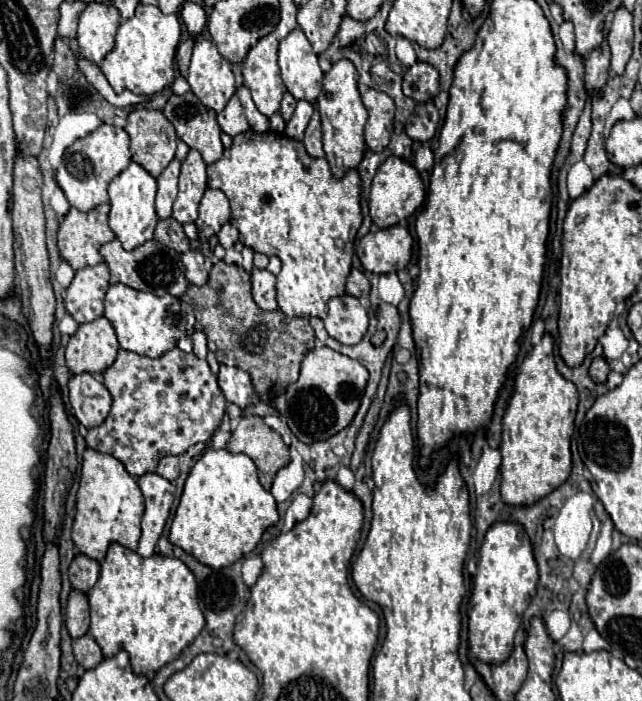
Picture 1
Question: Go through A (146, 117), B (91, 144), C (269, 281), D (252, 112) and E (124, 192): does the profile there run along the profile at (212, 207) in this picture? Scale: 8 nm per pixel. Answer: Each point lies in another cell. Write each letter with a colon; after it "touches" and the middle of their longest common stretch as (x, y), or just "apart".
A: apart
B: apart
C: apart
D: apart
E: apart

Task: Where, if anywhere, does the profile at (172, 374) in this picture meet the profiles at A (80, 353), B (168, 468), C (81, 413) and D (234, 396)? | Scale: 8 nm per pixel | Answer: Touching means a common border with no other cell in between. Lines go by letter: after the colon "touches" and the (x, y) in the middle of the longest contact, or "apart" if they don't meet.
A: touches (113, 362)
B: touches (162, 457)
C: touches (110, 405)
D: touches (221, 390)

